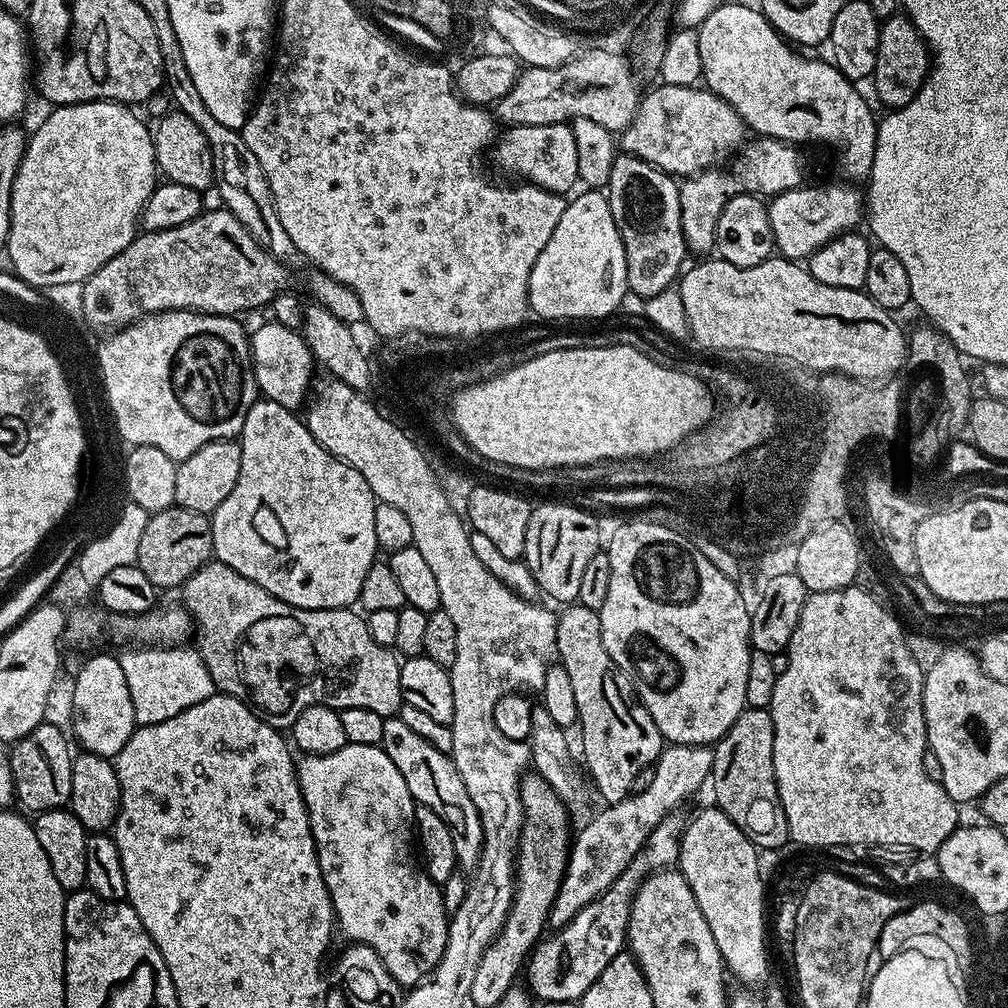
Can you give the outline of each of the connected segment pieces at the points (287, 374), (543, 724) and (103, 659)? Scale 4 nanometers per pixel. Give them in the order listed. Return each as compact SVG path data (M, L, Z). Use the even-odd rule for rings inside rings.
M275 322L260 324L250 336L252 345L252 369L259 395L278 402L283 408L299 409L307 401L314 383L311 348L297 329L287 328Z
M543 704L533 705L531 710L531 728L526 741L531 750L531 765L535 773L540 775L558 794L558 798L564 803L564 809L568 812L569 821L577 829L582 829L592 821L594 815L592 800L594 801L594 796L590 791L585 775L578 766L578 769L574 766L567 736L567 731L554 722L554 718L551 718L550 714L547 713Z
M113 655L113 657L112 656L92 656L92 657L90 657L89 660L86 661L85 664L81 666L80 673L78 673L76 676L76 685L74 685L72 688L72 732L73 733L71 732L71 735L74 737L74 740L75 740L74 735L76 735L77 742L81 744L79 747L81 749L83 749L83 751L85 751L85 752L93 752L94 754L98 754L99 756L107 756L109 758L114 758L115 756L117 756L118 753L120 753L120 751L122 750L122 746L126 746L126 742L129 740L129 738L131 738L133 732L136 731L137 727L138 727L138 723L135 718L134 703L131 701L130 690L127 688L127 684L126 684L126 675L124 675L122 672L122 666L120 665L119 659L117 659L117 657L115 655Z

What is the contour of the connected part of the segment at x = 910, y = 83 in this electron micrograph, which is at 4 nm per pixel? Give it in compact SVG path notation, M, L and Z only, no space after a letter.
M895 14L883 21L878 34L878 58L870 77L870 85L876 96L885 104L885 109L904 108L918 94L924 84L930 67L928 43L920 37L920 32L912 21L903 14Z

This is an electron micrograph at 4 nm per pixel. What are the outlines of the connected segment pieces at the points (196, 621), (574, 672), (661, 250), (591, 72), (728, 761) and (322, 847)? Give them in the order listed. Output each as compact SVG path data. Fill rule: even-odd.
M215 558L209 560L207 564L203 564L194 574L190 574L190 578L182 585L183 592L182 607L187 610L194 625L194 641L196 640L194 648L199 652L202 662L206 664L217 693L238 698L255 716L262 718L270 727L281 730L291 729L294 718L298 718L298 714L302 714L302 710L306 710L306 706L314 706L315 704L330 706L337 710L362 706L362 710L374 710L374 714L385 718L399 713L400 705L404 703L402 682L400 681L401 661L392 648L382 646L378 642L374 642L374 638L370 638L367 619L359 611L353 610L351 607L299 608L298 606L290 606L286 602L274 598L274 594L262 590L262 586L258 586L258 582L250 582L250 578L242 578L238 574L238 570L230 570L230 566L226 566Z
M573 602L557 615L555 653L558 655L559 667L564 668L570 677L574 689L574 702L578 702L578 729L580 728L580 744L584 747L583 767L590 777L591 787L599 799L600 796L604 799L605 805L622 802L622 798L626 798L632 792L634 778L638 778L642 770L653 767L656 759L664 751L664 735L658 730L658 726L654 726L654 718L650 718L650 710L646 710L646 706L640 701L632 679L616 665L610 654L606 654L606 646L602 642L600 613L597 609Z
M620 154L610 166L606 195L610 214L614 214L614 226L618 226L618 234L626 250L629 293L633 297L647 298L673 287L685 267L684 256L688 252L688 244L682 234L679 183L642 158Z
M604 48L583 52L557 68L525 67L514 86L500 100L510 108L506 108L508 116L502 117L499 123L504 126L546 126L568 124L580 117L590 118L590 122L598 122L598 126L606 126L610 133L623 132L640 105L642 88L636 85L638 77L621 53L620 57L618 53L607 52Z
M745 707L734 726L716 741L712 748L711 788L716 795L715 807L721 808L757 849L789 842L786 814L774 778L774 722L769 709Z
M347 744L334 754L304 756L296 777L310 818L318 866L330 890L336 928L352 944L365 944L378 954L382 966L402 986L415 986L436 969L448 941L450 913L444 908L441 885L430 879L423 867L412 865L414 825L418 807L394 762L379 746Z

